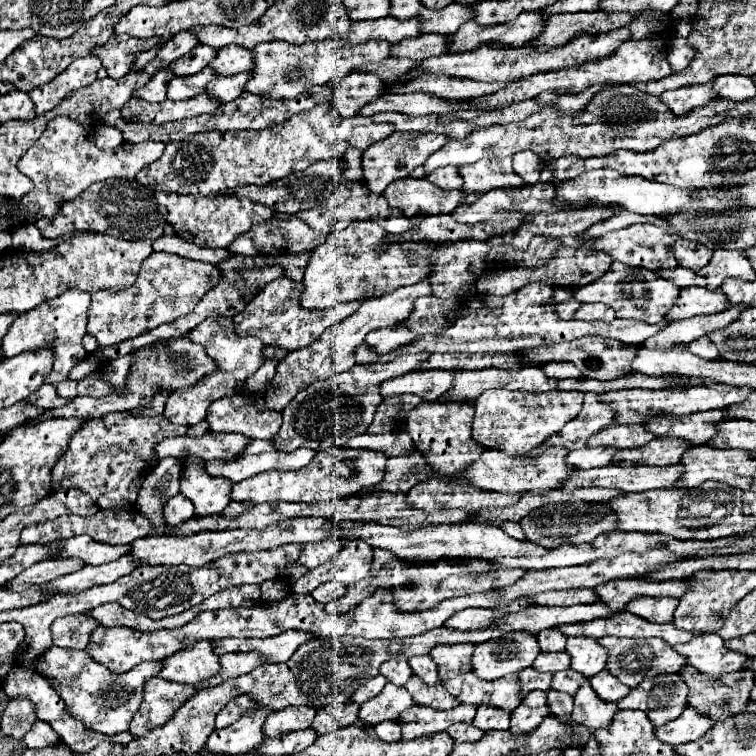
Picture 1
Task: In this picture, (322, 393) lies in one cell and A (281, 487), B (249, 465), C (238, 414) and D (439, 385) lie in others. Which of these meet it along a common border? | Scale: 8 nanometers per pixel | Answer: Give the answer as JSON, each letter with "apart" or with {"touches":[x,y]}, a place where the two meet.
{"A":{"touches":[329,447]},"B":{"touches":[292,451]},"C":{"touches":[279,427]},"D":{"touches":[392,378]}}

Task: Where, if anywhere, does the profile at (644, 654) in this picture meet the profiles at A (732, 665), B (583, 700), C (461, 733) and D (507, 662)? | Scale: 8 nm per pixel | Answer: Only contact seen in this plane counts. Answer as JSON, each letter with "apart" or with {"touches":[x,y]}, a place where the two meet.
{"A":{"touches":[682,655]},"B":"apart","C":"apart","D":"apart"}

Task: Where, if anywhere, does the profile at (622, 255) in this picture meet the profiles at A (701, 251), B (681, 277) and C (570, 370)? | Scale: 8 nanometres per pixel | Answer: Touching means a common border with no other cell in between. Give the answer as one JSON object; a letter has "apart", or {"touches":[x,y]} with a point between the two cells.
{"A":{"touches":[673,252]},"B":{"touches":[667,268]},"C":"apart"}

